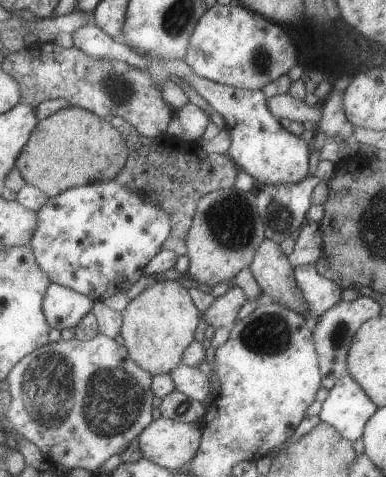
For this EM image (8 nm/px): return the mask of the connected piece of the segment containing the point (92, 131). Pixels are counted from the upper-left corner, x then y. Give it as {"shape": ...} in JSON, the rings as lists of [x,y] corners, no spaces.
{"shape":[[[65,107],[54,112],[50,117],[38,120],[27,144],[19,153],[16,167],[23,175],[27,185],[33,185],[48,197],[54,197],[70,188],[75,188],[93,181],[113,181],[120,170],[126,165],[128,148],[121,133],[110,123],[109,119],[101,118],[94,112],[83,107]]]}

